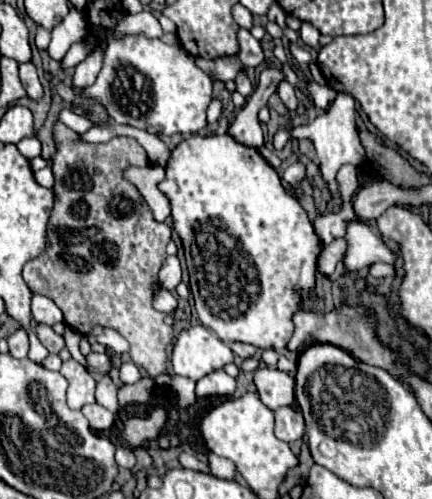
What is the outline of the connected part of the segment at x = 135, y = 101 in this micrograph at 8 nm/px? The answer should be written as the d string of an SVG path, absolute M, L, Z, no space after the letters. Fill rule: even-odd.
M125 36L109 42L95 84L85 88L81 96L97 98L107 114L119 124L165 136L175 132L193 134L207 126L205 112L213 98L213 82L209 74L195 66L187 50L163 44L159 38Z

